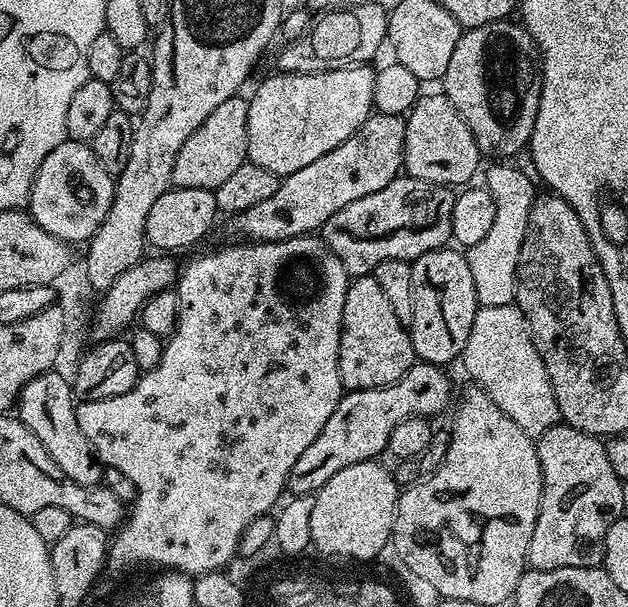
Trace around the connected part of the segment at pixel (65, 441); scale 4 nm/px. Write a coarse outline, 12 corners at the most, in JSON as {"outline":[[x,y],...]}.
{"outline":[[59,372],[28,380],[17,417],[81,486],[103,465],[80,432],[71,383]]}

